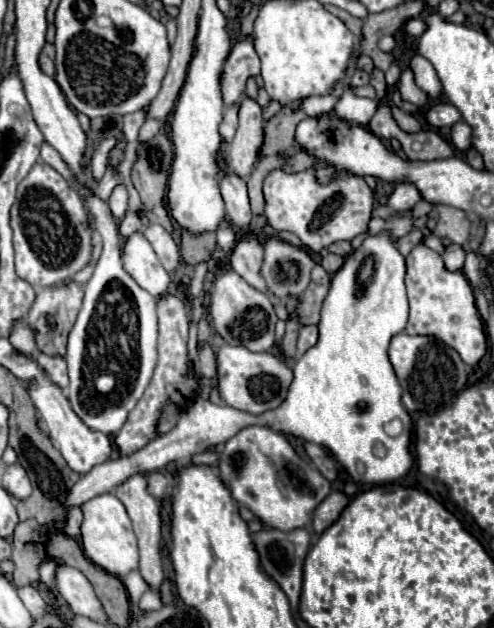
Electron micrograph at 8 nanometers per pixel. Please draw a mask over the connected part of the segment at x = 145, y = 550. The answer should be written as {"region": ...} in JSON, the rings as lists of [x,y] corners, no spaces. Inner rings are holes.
{"region":[[[132,475],[128,481],[124,481],[116,489],[116,497],[124,503],[132,525],[134,533],[138,539],[138,549],[140,549],[140,567],[138,571],[142,573],[144,581],[148,587],[160,595],[160,587],[164,583],[164,571],[162,571],[162,559],[160,559],[160,503],[146,491],[146,477],[144,475]]]}

